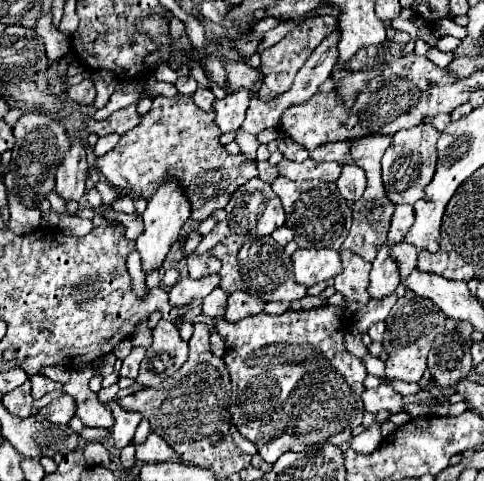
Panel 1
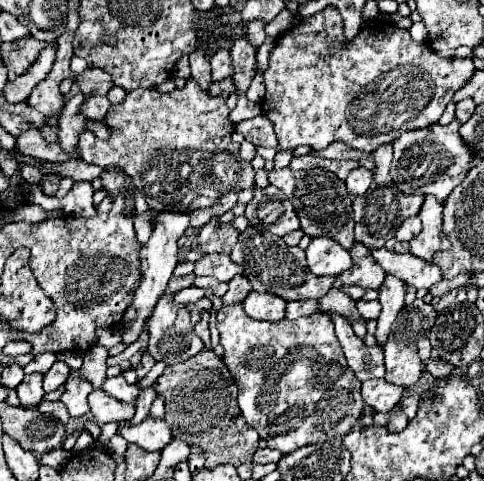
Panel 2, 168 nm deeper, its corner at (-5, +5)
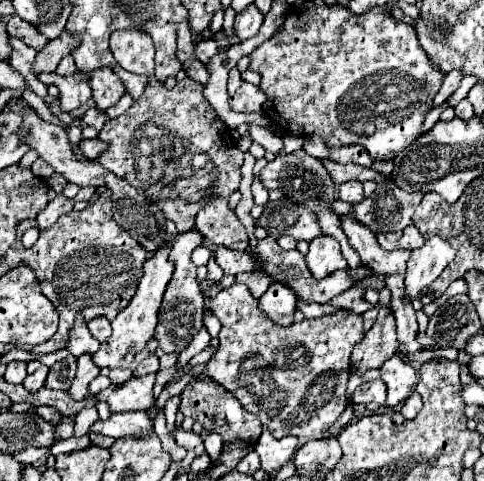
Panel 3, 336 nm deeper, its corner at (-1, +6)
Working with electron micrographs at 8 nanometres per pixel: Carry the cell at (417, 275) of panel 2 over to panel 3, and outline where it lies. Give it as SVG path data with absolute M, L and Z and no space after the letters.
M341 216L341 230L345 232L351 248L361 256L361 262L371 266L375 274L405 274L405 264L411 256L409 250L383 250L375 234L353 216Z

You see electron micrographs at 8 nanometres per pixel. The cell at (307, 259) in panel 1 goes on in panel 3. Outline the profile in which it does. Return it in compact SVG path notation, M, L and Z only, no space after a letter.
M319 236L319 238L309 242L307 266L309 266L309 272L317 280L321 280L321 278L327 278L335 270L347 268L347 260L343 258L341 246L335 238Z

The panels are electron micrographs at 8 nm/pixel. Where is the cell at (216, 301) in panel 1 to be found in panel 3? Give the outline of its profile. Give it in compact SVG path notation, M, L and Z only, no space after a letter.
M261 270L247 272L247 274L237 274L235 280L239 284L245 284L255 298L261 298L267 292L267 288L271 286L271 278L267 278L267 274L263 274Z

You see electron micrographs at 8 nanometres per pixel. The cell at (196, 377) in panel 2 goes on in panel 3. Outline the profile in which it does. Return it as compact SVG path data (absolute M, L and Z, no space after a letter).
M201 378L201 380L189 382L189 386L181 394L179 412L183 416L191 416L195 422L199 422L203 426L203 430L221 434L225 442L231 442L235 438L253 440L253 438L259 438L263 432L263 424L259 422L259 418L255 418L255 414L247 412L231 392L227 392L223 386L219 386L211 378Z

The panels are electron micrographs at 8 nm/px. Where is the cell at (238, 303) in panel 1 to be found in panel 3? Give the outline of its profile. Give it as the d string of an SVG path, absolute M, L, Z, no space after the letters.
M275 282L269 286L269 290L259 298L261 310L279 326L291 326L293 324L293 314L297 310L295 306L297 298L283 286L281 282Z

